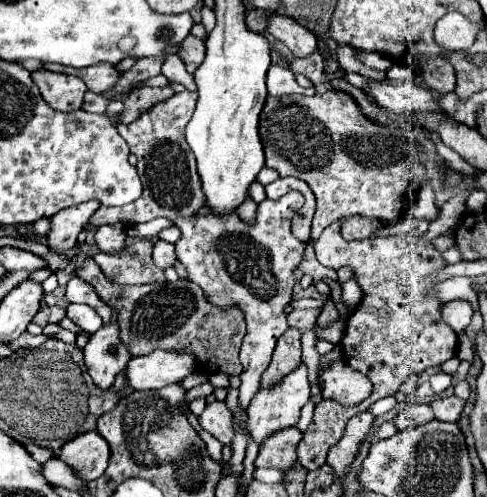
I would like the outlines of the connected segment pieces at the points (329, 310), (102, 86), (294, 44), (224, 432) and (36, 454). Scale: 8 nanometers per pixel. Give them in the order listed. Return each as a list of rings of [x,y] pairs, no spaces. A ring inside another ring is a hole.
[[[327,301],[325,307],[323,307],[323,311],[321,311],[321,315],[319,315],[319,319],[317,319],[317,325],[319,327],[329,327],[337,319],[339,319],[339,313],[335,309],[335,303],[333,301]]]
[[[97,63],[97,65],[85,67],[85,69],[73,69],[73,67],[65,67],[65,65],[45,65],[45,69],[77,75],[85,81],[89,91],[93,91],[93,93],[105,93],[105,91],[113,89],[123,75],[123,71],[119,71],[117,65],[111,65],[111,63]]]
[[[271,13],[267,21],[267,29],[275,39],[285,43],[295,57],[307,57],[313,51],[317,51],[317,37],[289,15]]]
[[[213,401],[205,407],[205,411],[199,417],[201,429],[215,435],[221,443],[229,445],[235,437],[235,425],[233,425],[233,413],[225,405],[225,401]]]
[[[27,443],[25,447],[29,449],[29,453],[31,453],[31,457],[33,457],[35,461],[41,461],[41,463],[47,463],[49,459],[57,459],[57,455],[55,455],[55,453],[51,453],[49,449],[43,449],[43,447],[39,447],[39,445],[33,445],[33,443]]]

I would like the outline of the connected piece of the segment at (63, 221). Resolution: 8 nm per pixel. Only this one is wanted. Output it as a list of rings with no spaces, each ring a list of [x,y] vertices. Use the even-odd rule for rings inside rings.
[[[85,201],[67,209],[61,209],[51,221],[53,229],[49,233],[49,245],[53,251],[61,253],[77,243],[77,235],[83,231],[85,225],[89,225],[89,217],[101,207],[99,201]]]

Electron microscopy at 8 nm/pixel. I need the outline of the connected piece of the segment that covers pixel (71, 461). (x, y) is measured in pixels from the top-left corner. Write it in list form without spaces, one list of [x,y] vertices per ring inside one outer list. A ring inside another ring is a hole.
[[[97,431],[77,435],[75,439],[67,441],[59,453],[59,459],[65,461],[75,475],[85,481],[101,477],[109,465],[109,457],[109,443]]]

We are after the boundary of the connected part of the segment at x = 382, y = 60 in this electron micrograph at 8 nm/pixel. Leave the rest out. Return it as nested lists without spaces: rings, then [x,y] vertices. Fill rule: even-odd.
[[[361,51],[359,53],[359,59],[361,59],[361,61],[365,65],[373,69],[377,69],[379,71],[387,71],[394,64],[393,61],[391,61],[391,59],[377,52]]]

